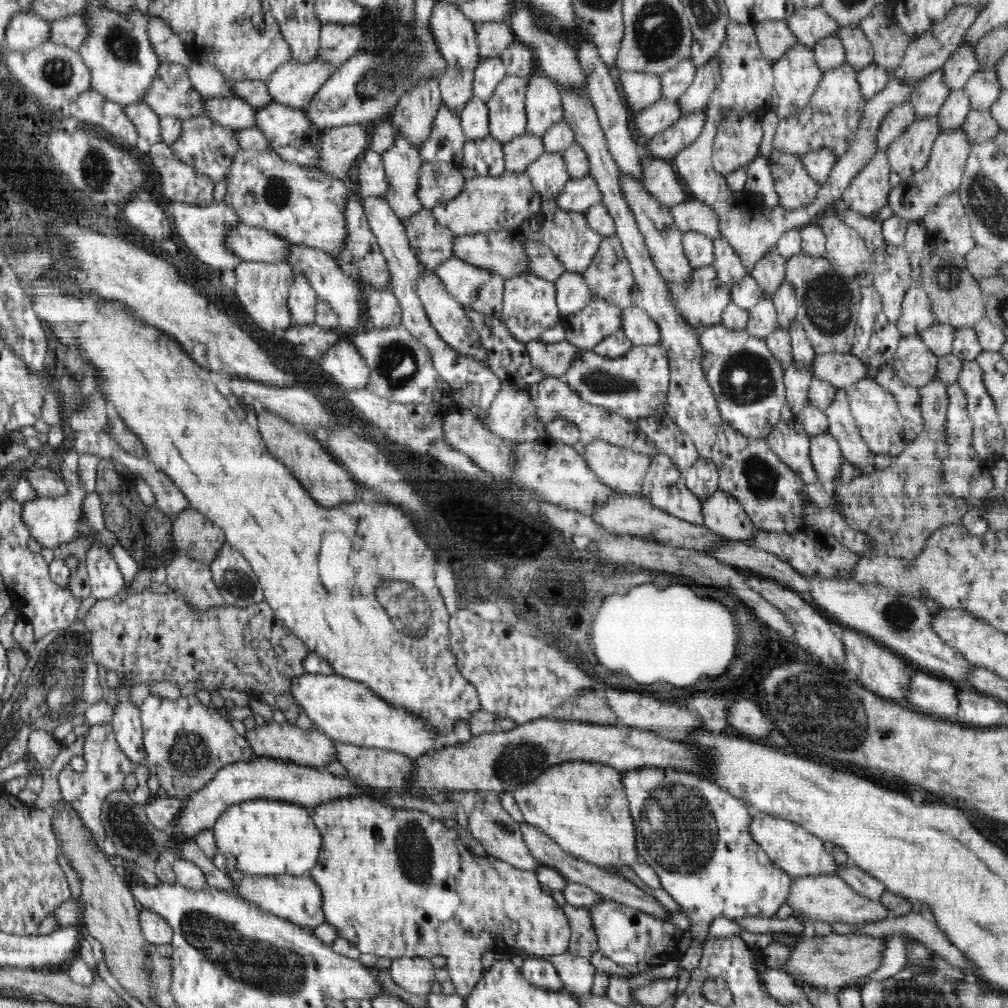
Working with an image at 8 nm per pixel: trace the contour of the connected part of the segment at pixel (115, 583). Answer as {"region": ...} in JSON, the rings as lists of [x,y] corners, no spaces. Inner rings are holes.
{"region":[[[93,542],[86,554],[86,570],[91,594],[97,600],[109,599],[125,588],[124,577],[110,554],[110,547]]]}

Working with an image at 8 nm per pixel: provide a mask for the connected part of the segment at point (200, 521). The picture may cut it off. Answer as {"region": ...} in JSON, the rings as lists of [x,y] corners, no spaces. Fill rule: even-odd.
{"region":[[[194,508],[173,515],[173,541],[181,554],[197,560],[216,558],[226,535],[222,528]]]}

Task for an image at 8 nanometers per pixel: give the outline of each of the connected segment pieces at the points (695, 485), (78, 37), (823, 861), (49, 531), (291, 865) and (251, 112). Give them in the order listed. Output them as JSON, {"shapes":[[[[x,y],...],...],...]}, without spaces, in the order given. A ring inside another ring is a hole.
{"shapes":[[[[707,459],[696,460],[696,463],[684,472],[684,477],[685,485],[702,502],[719,489],[717,466]]],[[[82,14],[53,20],[49,27],[48,40],[76,51],[84,44],[89,33]]],[[[756,814],[750,828],[752,839],[764,849],[768,858],[784,872],[794,876],[816,876],[818,874],[836,875],[842,864],[834,859],[832,853],[824,849],[824,841],[790,820],[775,818],[768,814]]],[[[68,449],[68,454],[62,458],[60,474],[65,480],[66,492],[59,497],[36,497],[28,502],[22,503],[22,522],[29,528],[29,533],[37,540],[43,548],[54,549],[62,542],[69,542],[77,537],[90,537],[96,530],[87,530],[81,526],[83,519],[82,501],[86,492],[79,481],[78,461],[80,454]]],[[[247,801],[228,806],[216,819],[212,831],[230,868],[262,877],[304,876],[316,864],[322,846],[322,837],[310,814],[310,810],[292,803]]],[[[224,96],[204,100],[203,114],[214,122],[230,127],[234,131],[256,127],[256,108],[250,106],[240,97]]]]}

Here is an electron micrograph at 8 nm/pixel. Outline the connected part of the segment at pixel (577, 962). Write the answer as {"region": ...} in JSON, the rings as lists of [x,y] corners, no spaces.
{"region":[[[567,951],[545,959],[556,967],[562,979],[563,990],[572,994],[572,997],[587,997],[591,994],[593,978],[597,971],[587,957],[570,955]]]}

